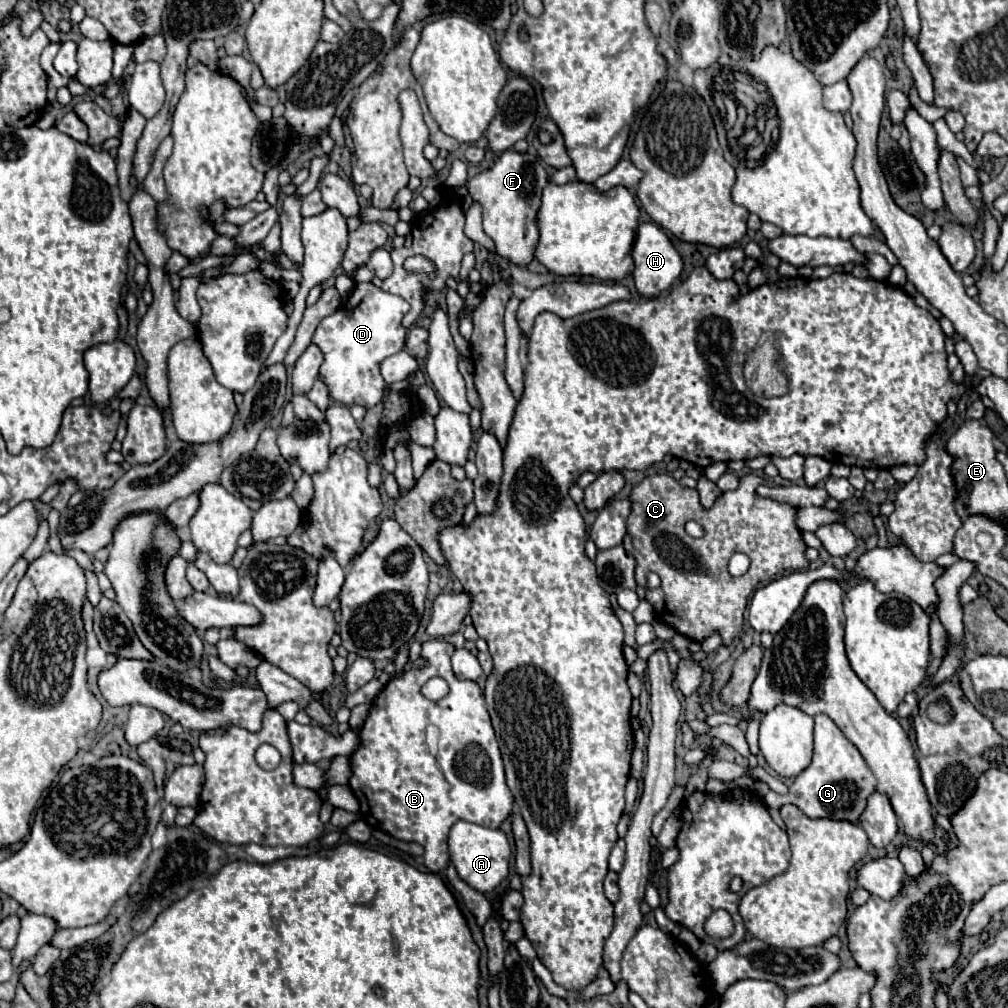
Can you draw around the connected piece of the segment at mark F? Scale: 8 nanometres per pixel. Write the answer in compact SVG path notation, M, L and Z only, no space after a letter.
M507 150L495 160L489 170L479 172L465 184L473 202L481 204L483 208L485 234L495 242L497 254L507 258L509 262L527 266L533 260L535 244L539 238L535 216L541 206L541 192L547 182L549 176L533 154Z

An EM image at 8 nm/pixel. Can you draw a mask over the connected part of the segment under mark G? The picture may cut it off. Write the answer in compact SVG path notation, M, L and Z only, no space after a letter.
M827 714L813 716L815 720L815 750L813 762L795 778L786 795L770 790L764 797L770 808L779 809L783 804L795 804L809 818L833 818L859 822L865 810L867 796L875 790L875 776L865 764L861 752L843 736L837 724Z

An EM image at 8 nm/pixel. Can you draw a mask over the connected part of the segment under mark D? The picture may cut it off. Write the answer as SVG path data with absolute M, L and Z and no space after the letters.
M371 282L357 284L341 308L317 326L313 344L317 344L325 354L319 374L323 376L335 402L345 406L359 404L363 408L371 408L381 402L385 380L379 372L379 364L387 356L403 350L405 328L401 326L401 318L407 310L409 304L403 298L383 292Z

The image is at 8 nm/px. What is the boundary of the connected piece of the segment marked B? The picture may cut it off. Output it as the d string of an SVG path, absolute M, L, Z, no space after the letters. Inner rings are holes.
M429 640L423 644L423 650L421 650L421 656L425 656L429 660L429 666L423 668L423 670L405 670L405 664L407 664L407 656L409 652L407 650L399 650L393 664L395 664L395 674L393 678L387 682L387 686L381 690L381 694L375 698L373 706L371 706L371 712L363 724L363 728L359 730L359 746L357 750L349 756L349 762L351 762L351 778L349 778L349 788L353 790L353 794L357 796L361 808L359 808L359 814L361 818L371 826L371 828L377 828L377 830L383 830L387 834L391 834L393 838L397 840L405 840L405 842L417 842L425 848L425 866L431 870L431 872L443 872L447 866L449 866L449 852L447 852L447 834L449 834L449 828L457 822L457 820L469 820L473 824L481 824L481 826L487 826L487 828L499 828L501 822L511 814L513 810L513 794L511 790L507 788L505 784L505 772L503 772L503 762L501 762L501 752L499 752L499 744L497 744L497 738L495 738L495 732L493 732L493 726L491 726L491 718L487 714L487 708L485 708L485 698L483 698L483 692L481 688L477 686L475 680L457 680L457 676L453 676L453 670L451 670L451 664L449 664L449 656L453 654L455 646L447 640ZM433 676L439 676L443 678L447 684L449 684L449 694L437 702L429 702L419 690L421 686L433 678Z

